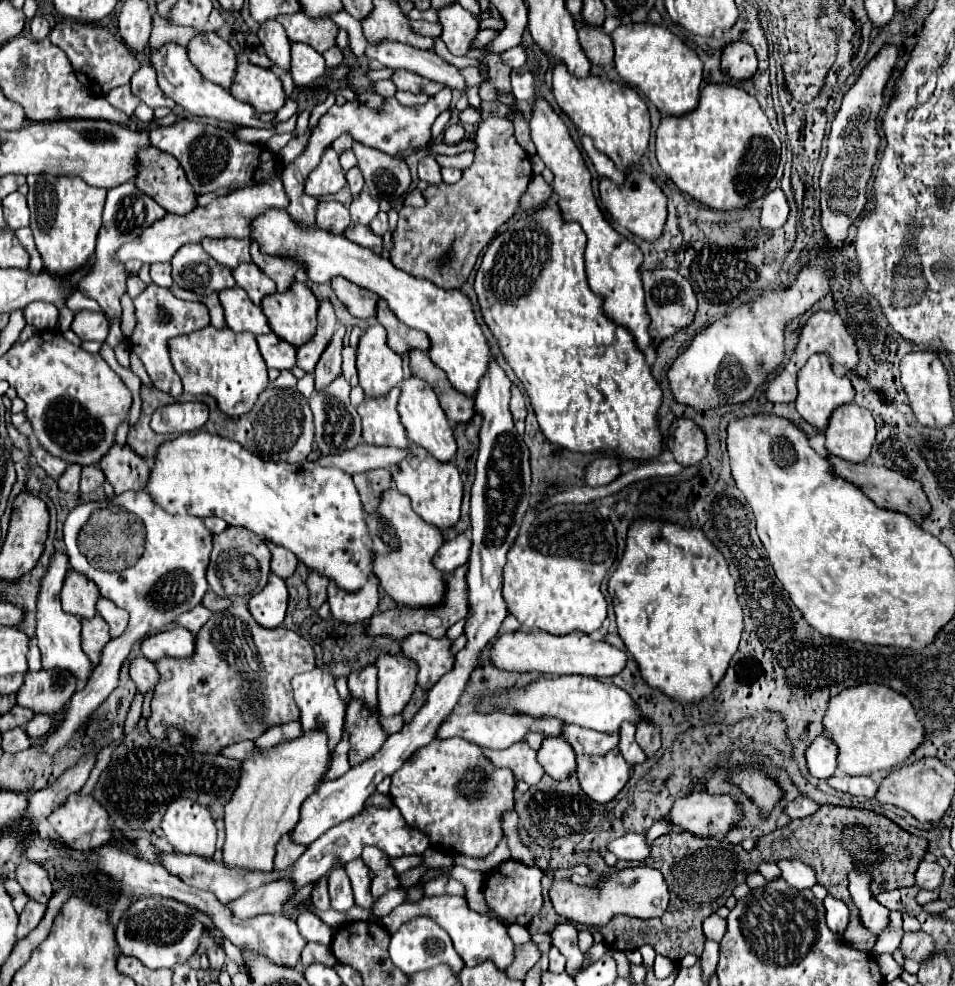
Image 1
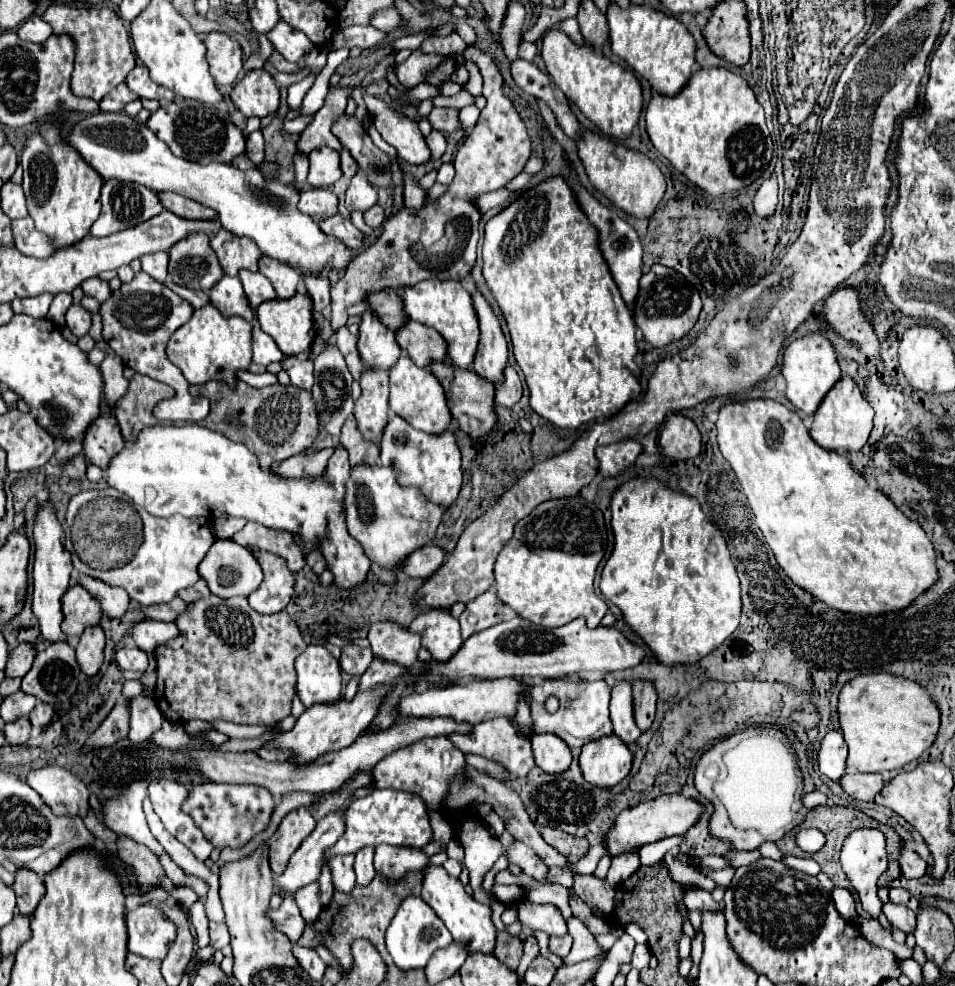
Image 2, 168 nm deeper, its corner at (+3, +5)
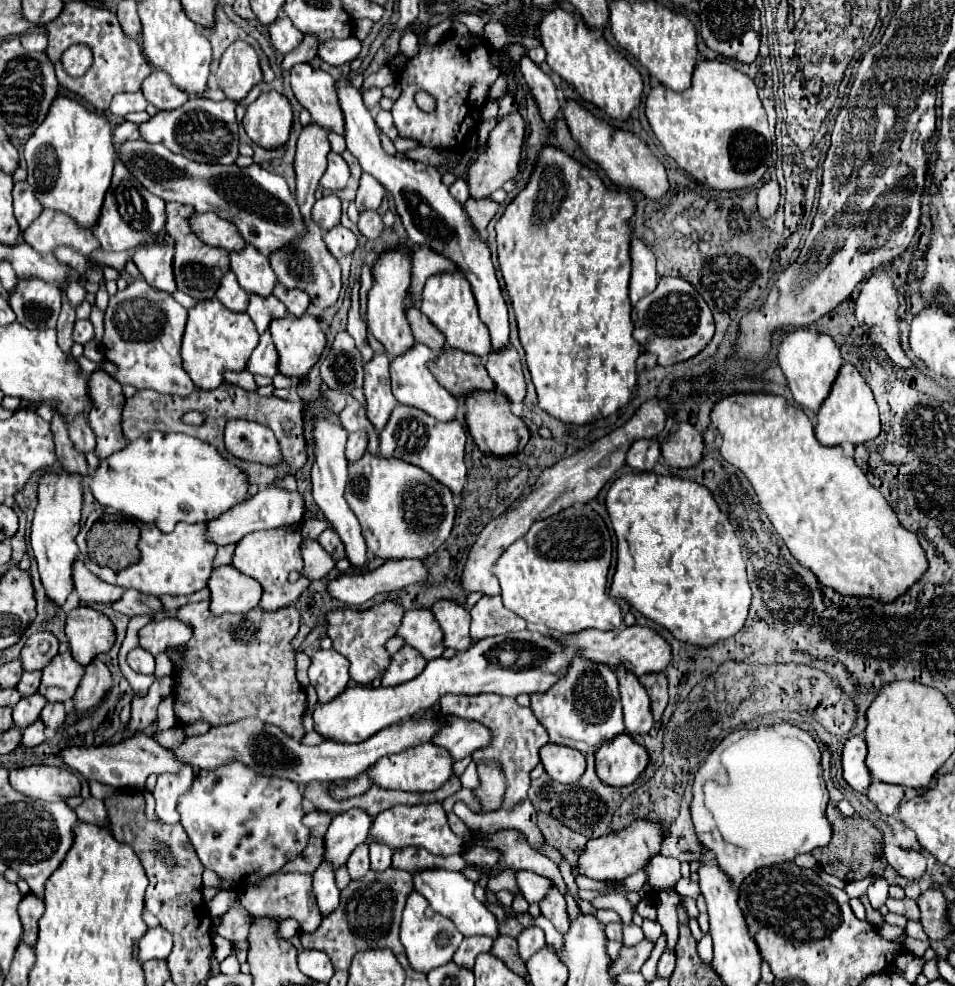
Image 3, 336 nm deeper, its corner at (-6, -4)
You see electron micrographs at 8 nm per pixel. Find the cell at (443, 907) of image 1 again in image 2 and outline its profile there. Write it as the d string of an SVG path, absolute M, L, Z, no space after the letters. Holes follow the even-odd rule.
M429 865L425 869L421 897L437 913L437 917L447 925L449 933L453 935L453 941L457 945L463 945L467 949L467 953L477 953L477 951L493 953L495 939L497 939L497 929L491 921L491 907L479 905L471 895L467 895L459 879L447 875L447 871L443 867Z

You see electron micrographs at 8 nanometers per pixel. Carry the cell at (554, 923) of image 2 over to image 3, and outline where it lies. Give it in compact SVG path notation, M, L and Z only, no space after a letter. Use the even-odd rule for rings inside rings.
M552 886L550 892L540 900L540 912L556 926L558 932L564 934L564 930L568 930L570 920L568 920L568 912L566 912L566 902L564 902L562 892L556 886Z

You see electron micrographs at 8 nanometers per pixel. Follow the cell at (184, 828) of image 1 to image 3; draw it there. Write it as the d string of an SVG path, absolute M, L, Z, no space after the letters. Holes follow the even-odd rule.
M184 764L174 774L166 772L166 774L158 776L152 796L156 800L156 814L162 822L168 822L168 824L180 822L176 802L178 802L178 796L184 794L184 790L188 790L188 786L192 786L192 782L194 782L194 770L188 764Z

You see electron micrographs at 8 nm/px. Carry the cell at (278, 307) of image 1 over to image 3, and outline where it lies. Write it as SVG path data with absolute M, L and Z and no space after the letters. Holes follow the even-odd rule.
M286 314L284 318L278 318L270 326L270 334L274 340L274 346L278 350L278 372L288 378L304 378L310 368L320 360L324 348L326 348L326 336L318 324L318 320L310 314L302 314L300 318L294 318L292 314Z

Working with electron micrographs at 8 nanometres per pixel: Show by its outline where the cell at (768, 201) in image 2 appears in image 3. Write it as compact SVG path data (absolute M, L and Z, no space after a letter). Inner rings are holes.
M772 178L768 182L764 182L758 188L758 212L762 218L770 218L780 202L780 190L778 190L778 182Z

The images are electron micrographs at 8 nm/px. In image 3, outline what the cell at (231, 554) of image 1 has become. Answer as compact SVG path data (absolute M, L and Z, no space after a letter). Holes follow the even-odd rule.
M222 566L222 568L212 570L212 576L208 580L208 588L212 592L210 612L218 614L218 616L222 616L222 614L246 614L258 606L260 596L262 596L262 586L256 580L240 574L234 566Z

